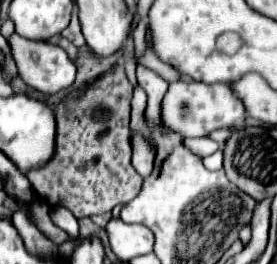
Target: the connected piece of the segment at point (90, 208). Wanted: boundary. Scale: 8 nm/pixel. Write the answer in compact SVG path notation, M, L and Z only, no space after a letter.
M118 63L118 65L114 65L112 69L108 69L106 73L102 73L100 77L96 77L94 81L90 81L90 83L86 85L84 93L82 93L78 99L64 99L64 101L60 101L60 103L56 105L56 123L58 123L58 129L56 129L56 133L58 133L58 135L56 135L56 155L54 155L54 159L52 159L46 167L40 167L40 169L28 173L28 179L30 179L32 187L34 187L34 191L36 191L40 197L44 197L50 205L62 205L62 207L66 207L68 211L72 211L74 217L90 217L90 215L108 213L108 211L112 211L118 203L128 203L128 201L132 201L132 199L140 193L140 189L142 189L142 177L134 171L134 167L132 167L132 163L130 163L130 159L132 159L132 145L130 145L130 127L128 127L128 123L130 123L130 99L132 99L132 91L134 91L134 87L132 87L132 83L126 79L124 67Z

